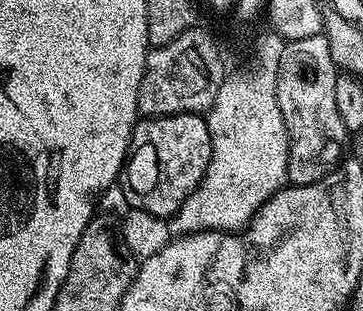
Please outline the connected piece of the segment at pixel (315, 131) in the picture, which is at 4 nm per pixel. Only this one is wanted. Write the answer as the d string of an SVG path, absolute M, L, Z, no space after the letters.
M324 32L311 35L307 39L286 41L283 55L279 59L279 75L277 76L277 98L279 99L279 115L283 115L283 123L289 136L289 156L301 165L317 157L332 141L346 136L343 119L339 119L339 111L335 108L335 79L339 76L337 64L331 59L331 49L327 47Z

